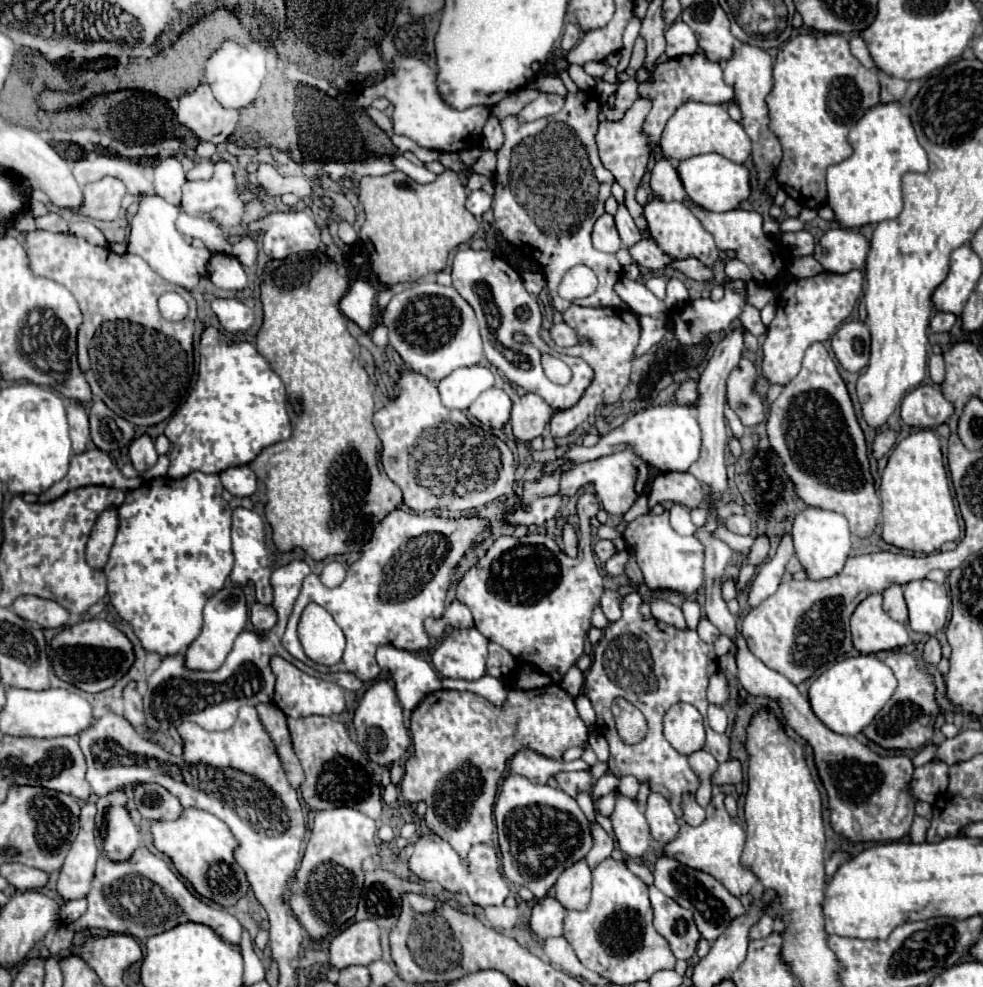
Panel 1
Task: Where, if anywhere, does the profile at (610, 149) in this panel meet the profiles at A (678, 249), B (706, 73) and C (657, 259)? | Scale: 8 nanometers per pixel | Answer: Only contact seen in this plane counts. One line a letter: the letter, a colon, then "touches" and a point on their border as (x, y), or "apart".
A: touches (647, 225)
B: touches (645, 121)
C: touches (648, 240)

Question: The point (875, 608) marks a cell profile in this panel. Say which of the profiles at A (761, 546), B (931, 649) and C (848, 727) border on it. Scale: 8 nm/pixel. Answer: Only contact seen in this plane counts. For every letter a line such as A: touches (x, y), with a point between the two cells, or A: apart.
A: apart
B: apart
C: touches (867, 653)

